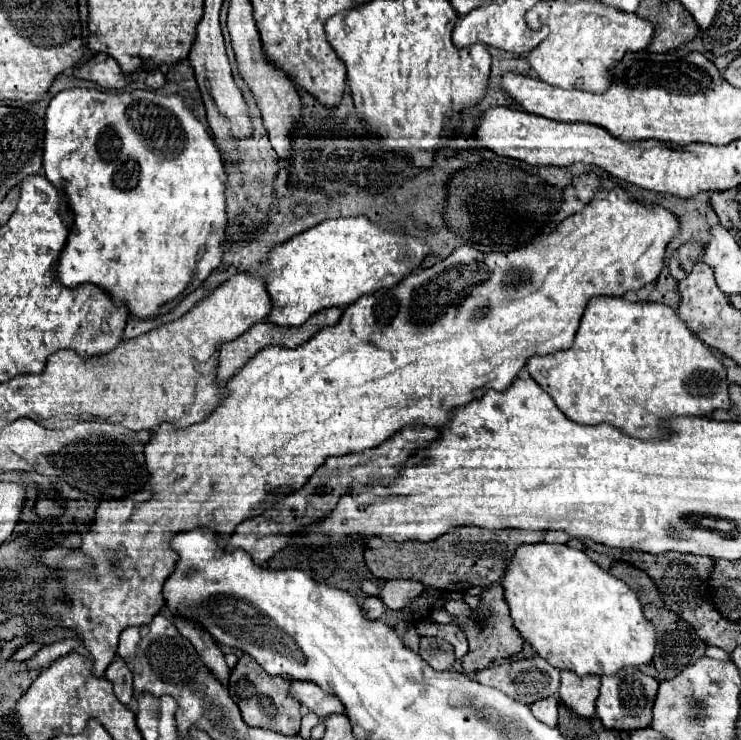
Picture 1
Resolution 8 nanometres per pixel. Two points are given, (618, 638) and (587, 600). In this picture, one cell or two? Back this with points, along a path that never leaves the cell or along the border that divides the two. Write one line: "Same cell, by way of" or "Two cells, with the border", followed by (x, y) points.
Same cell, by way of (598, 622)

